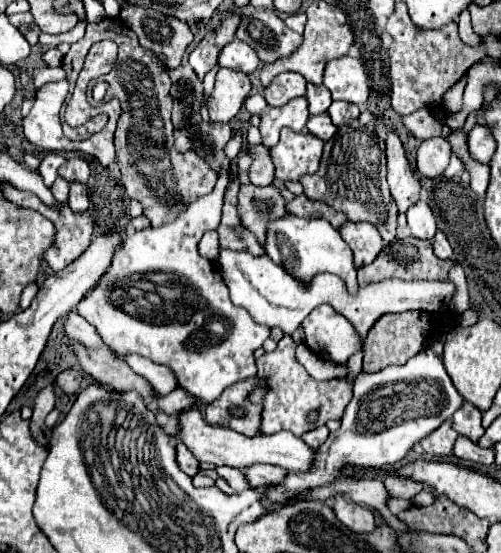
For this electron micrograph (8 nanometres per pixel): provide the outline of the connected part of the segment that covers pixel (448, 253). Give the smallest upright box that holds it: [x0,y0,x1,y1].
[432,230,454,260]

